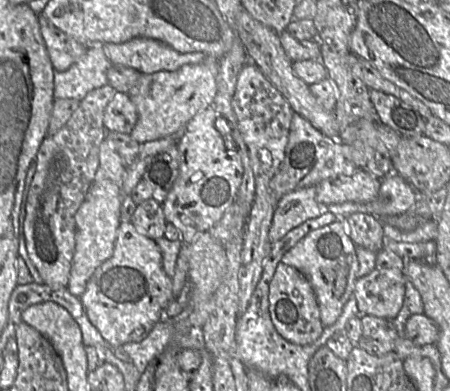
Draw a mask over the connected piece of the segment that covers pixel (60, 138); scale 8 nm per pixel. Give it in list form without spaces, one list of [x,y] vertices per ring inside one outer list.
[[[110,85],[90,91],[67,123],[45,137],[35,158],[31,183],[24,189],[20,233],[43,283],[52,288],[66,287],[69,281],[76,245],[75,214],[99,169],[99,147],[108,135],[103,123],[104,112],[116,93]]]

